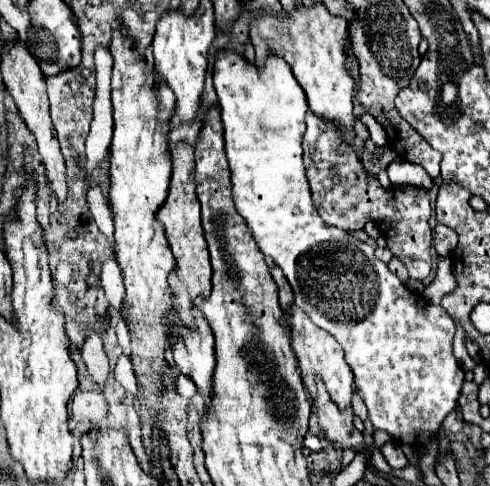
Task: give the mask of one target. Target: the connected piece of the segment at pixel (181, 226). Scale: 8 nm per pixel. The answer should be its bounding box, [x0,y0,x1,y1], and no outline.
[159,142,211,328]

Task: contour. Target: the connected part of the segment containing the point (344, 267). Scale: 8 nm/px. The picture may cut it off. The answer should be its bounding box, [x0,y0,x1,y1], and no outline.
[213,50,465,446]

